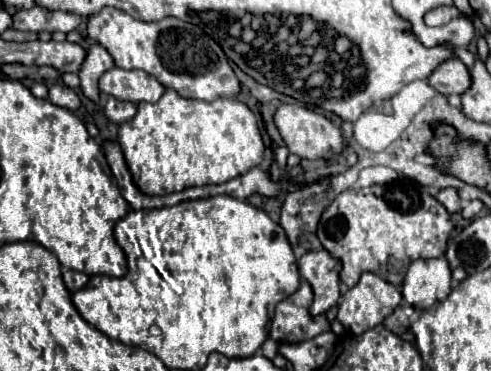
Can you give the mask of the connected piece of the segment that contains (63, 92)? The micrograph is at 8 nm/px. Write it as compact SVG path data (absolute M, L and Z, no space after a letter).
M55 83L49 89L49 101L55 103L55 105L59 105L59 107L65 107L69 111L75 111L81 105L77 93L73 89L69 89L67 85L63 85L63 83Z

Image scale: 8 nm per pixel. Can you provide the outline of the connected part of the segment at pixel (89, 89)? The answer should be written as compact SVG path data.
M93 43L89 49L87 49L87 57L83 61L83 67L79 71L79 79L81 79L81 89L83 93L93 101L93 103L101 103L99 97L101 97L101 91L97 87L97 81L99 77L109 71L113 67L113 57L99 45L99 43Z

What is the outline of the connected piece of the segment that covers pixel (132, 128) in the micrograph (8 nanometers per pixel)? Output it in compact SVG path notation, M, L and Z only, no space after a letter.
M167 89L157 103L139 103L137 115L119 125L117 141L133 183L147 195L225 183L259 165L265 151L257 117L245 103L229 97L211 103L185 99L175 89Z

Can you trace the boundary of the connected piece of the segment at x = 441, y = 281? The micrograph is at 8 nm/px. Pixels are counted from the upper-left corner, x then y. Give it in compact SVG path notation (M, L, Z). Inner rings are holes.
M445 257L437 259L417 259L409 265L403 279L403 299L415 309L429 309L435 301L443 301L451 293L451 269Z

